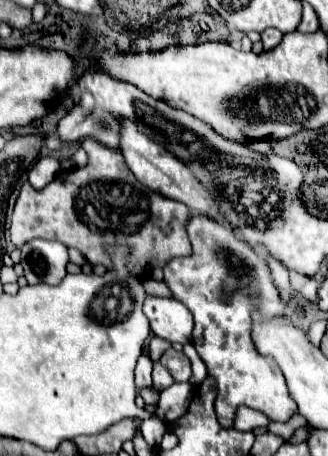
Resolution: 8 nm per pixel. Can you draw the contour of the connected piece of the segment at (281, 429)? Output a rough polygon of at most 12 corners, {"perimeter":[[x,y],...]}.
{"perimeter":[[292,415],[286,423],[274,421],[268,429],[282,439],[290,439],[302,425],[300,415]]}

